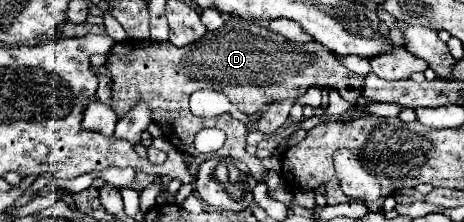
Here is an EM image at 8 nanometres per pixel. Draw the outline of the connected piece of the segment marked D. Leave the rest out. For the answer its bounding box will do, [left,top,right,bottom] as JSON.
[106,18,364,156]

